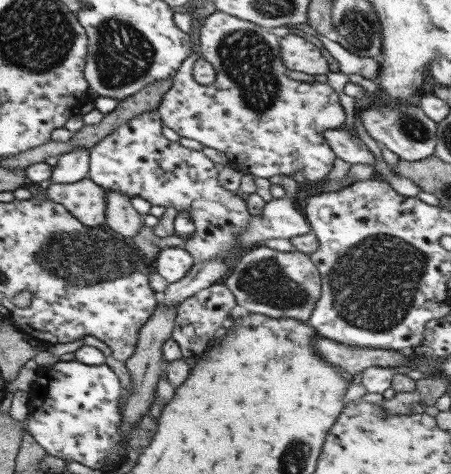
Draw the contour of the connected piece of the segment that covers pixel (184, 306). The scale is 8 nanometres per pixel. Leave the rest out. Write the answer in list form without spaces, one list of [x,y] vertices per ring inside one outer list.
[[[217,283],[190,296],[178,306],[178,317],[172,338],[180,344],[184,358],[200,356],[204,354],[204,350],[208,350],[210,338],[214,338],[219,330],[224,328],[237,304],[238,300],[233,291],[227,285]]]

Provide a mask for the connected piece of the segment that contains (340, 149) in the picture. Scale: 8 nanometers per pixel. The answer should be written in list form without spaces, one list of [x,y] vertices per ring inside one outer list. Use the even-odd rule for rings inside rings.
[[[329,129],[323,132],[323,137],[337,158],[341,158],[349,164],[359,163],[374,166],[373,155],[369,153],[358,136],[355,137],[343,129]]]

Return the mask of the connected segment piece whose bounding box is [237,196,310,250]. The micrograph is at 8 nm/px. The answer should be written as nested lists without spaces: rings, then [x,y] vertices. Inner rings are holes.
[[[284,196],[265,203],[261,213],[252,216],[237,243],[250,250],[264,244],[265,240],[291,240],[309,231],[309,223],[301,209],[293,204],[293,199]]]

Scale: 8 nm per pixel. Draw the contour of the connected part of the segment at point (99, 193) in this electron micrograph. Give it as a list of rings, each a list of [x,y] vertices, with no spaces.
[[[91,177],[71,184],[50,183],[46,188],[46,196],[51,201],[64,204],[83,224],[105,226],[108,191]]]

